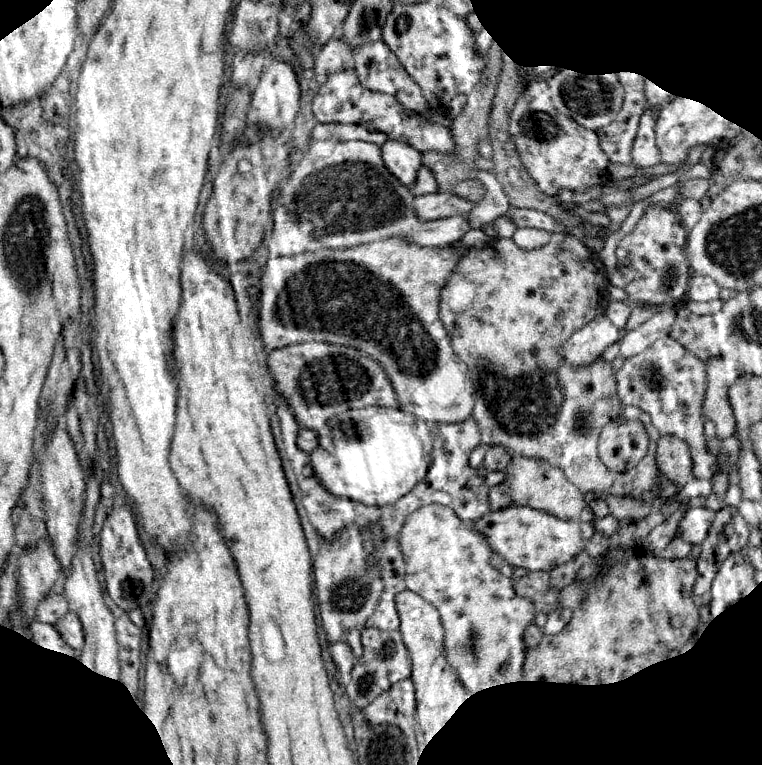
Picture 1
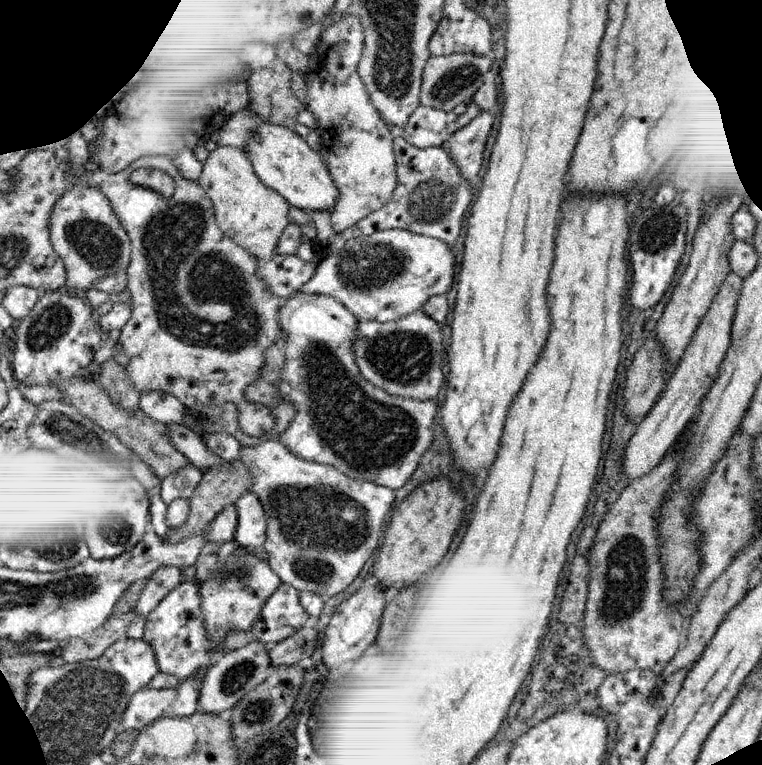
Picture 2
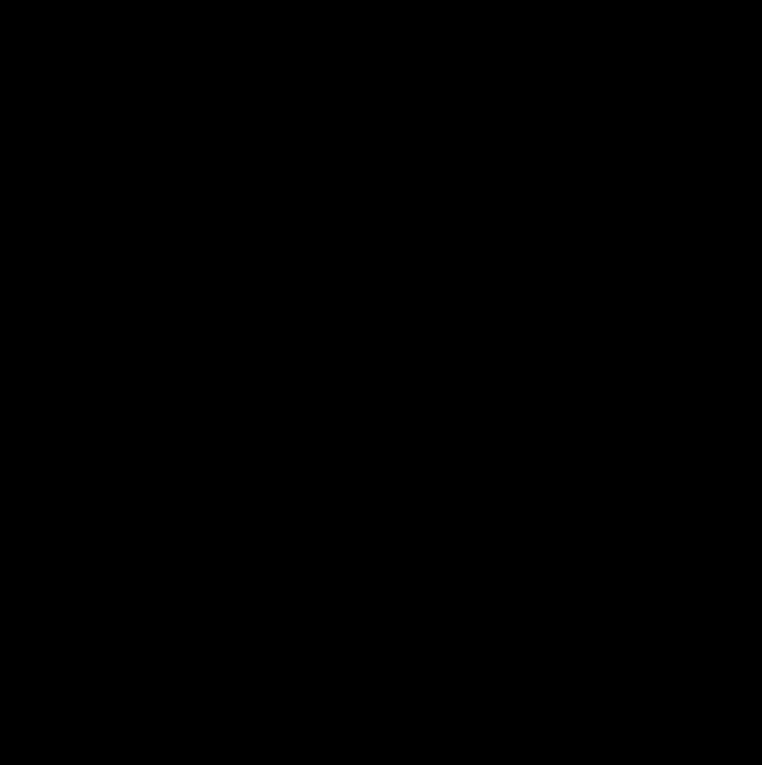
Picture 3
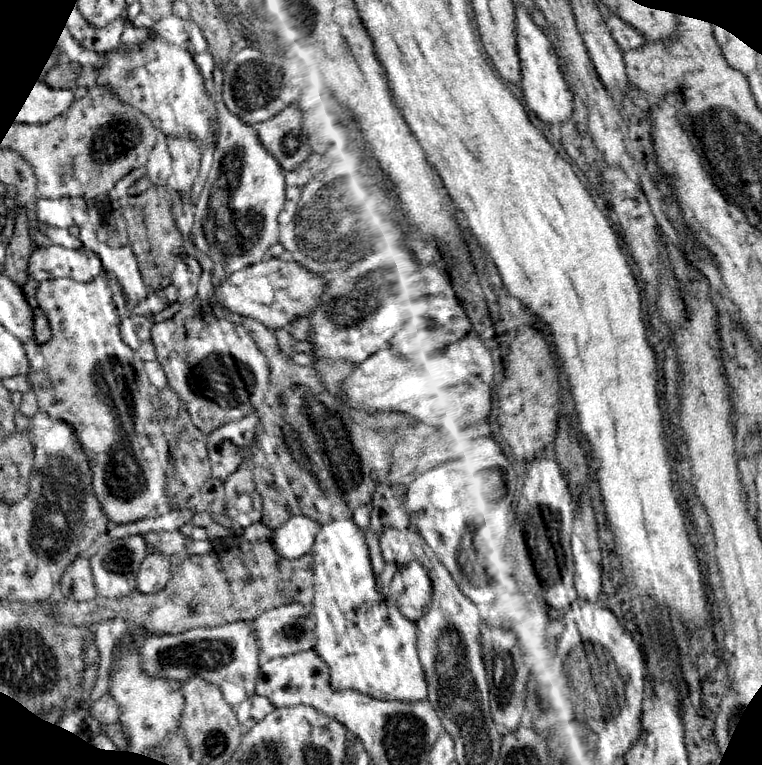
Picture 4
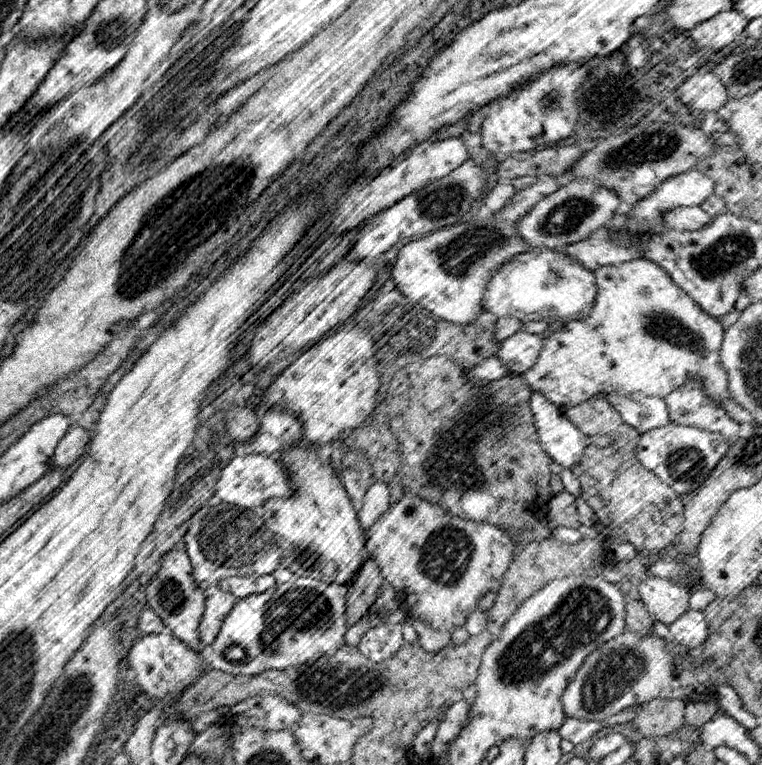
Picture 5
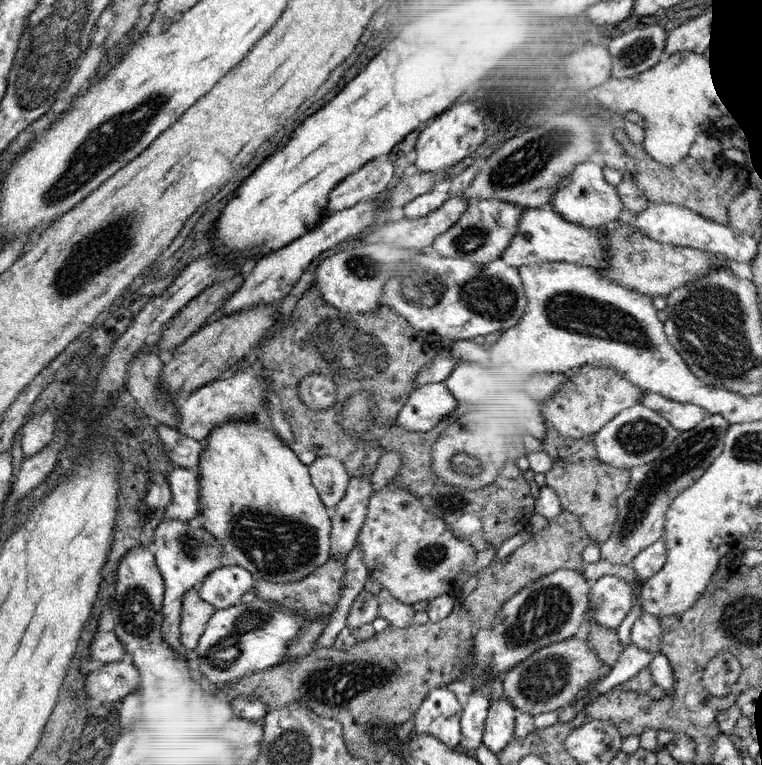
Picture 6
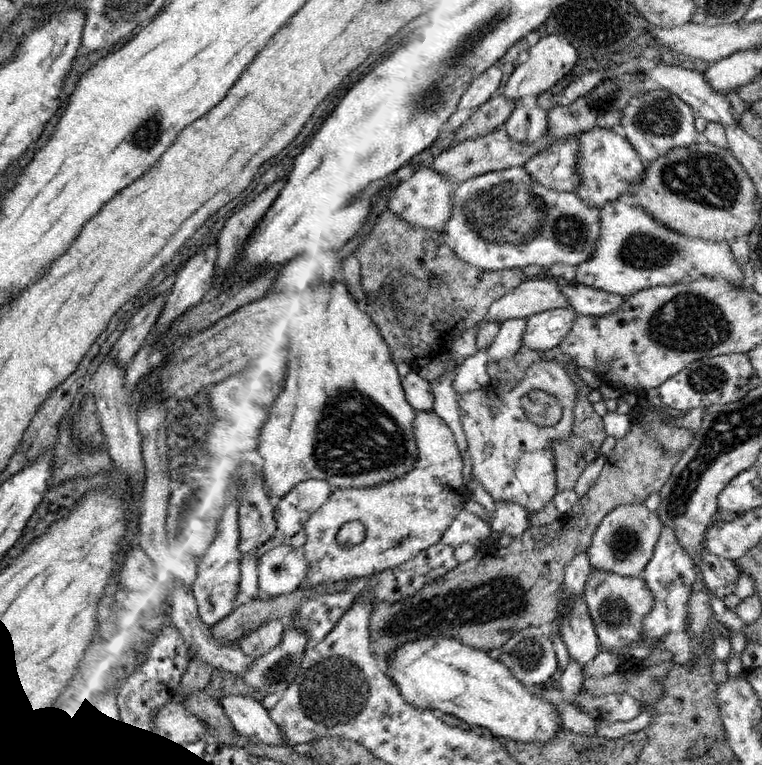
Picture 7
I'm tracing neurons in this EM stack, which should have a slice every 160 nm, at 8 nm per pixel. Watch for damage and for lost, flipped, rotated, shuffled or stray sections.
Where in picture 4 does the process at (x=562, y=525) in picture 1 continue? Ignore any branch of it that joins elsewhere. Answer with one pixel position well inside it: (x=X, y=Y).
(x=271, y=292)

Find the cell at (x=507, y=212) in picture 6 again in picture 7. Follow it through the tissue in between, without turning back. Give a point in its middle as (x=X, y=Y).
(x=558, y=167)

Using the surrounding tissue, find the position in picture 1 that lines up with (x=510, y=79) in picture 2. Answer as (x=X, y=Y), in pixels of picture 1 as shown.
(x=330, y=688)

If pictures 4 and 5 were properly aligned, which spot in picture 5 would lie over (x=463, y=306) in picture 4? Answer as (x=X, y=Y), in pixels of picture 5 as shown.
(x=278, y=397)

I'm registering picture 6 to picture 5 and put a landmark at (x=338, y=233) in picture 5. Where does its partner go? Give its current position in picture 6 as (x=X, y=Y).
(x=267, y=245)

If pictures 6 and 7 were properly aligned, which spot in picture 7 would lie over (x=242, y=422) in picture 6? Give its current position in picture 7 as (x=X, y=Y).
(x=339, y=343)

